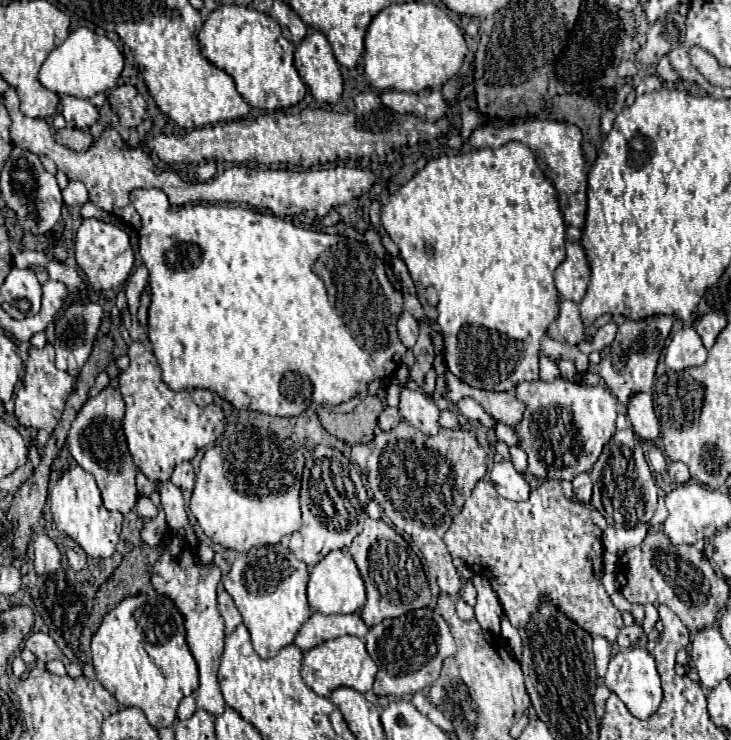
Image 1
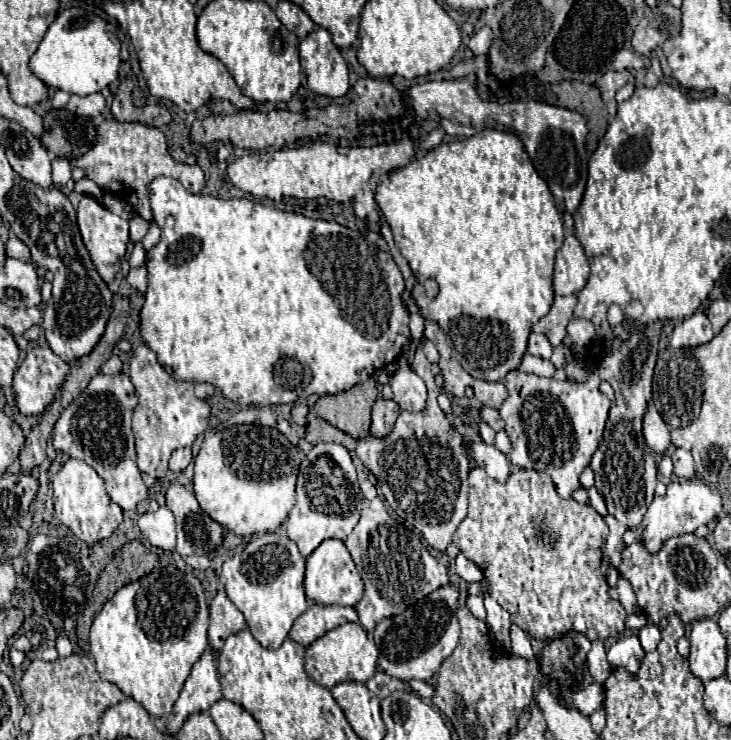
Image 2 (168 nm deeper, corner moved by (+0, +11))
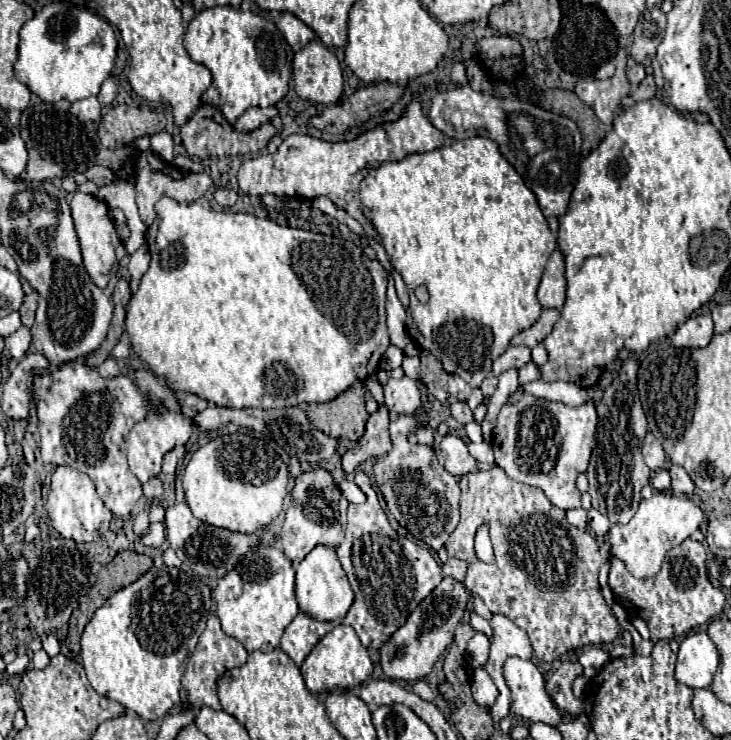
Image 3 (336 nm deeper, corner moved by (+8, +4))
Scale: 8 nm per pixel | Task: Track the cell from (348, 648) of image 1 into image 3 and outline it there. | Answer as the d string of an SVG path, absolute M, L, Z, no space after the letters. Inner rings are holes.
M336 625L310 651L310 655L302 663L300 671L302 671L308 691L318 695L320 691L332 691L334 687L354 687L354 685L368 681L372 675L372 661L370 661L368 649L360 643L356 631L348 625Z

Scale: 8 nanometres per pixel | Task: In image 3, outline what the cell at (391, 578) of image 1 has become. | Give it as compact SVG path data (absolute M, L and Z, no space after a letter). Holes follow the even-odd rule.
M356 471L354 483L368 497L364 505L348 505L346 539L336 549L338 559L350 579L356 593L350 611L344 617L344 625L350 625L364 647L376 653L388 637L406 623L416 605L442 581L442 565L436 561L428 547L418 545L412 537L398 535L380 507L372 481L364 471Z

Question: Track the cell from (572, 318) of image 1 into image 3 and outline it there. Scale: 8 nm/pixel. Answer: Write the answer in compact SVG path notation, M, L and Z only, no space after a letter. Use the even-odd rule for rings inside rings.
M544 309L542 315L540 315L540 319L530 329L524 329L518 335L512 337L510 345L526 345L530 349L536 347L552 331L552 327L558 321L558 317L560 317L560 311L556 311L556 309Z

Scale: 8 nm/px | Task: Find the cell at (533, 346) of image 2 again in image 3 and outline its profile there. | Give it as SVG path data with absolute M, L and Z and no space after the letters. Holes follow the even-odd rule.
M508 347L494 363L492 373L498 377L500 373L508 369L520 369L530 361L530 349L528 347Z

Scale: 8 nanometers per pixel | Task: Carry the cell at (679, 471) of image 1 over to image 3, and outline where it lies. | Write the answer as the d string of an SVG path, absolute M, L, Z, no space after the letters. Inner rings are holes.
M670 465L670 477L672 477L674 495L692 495L694 493L694 483L680 465Z

